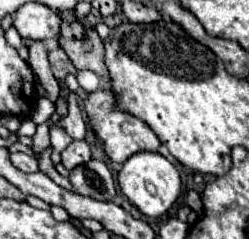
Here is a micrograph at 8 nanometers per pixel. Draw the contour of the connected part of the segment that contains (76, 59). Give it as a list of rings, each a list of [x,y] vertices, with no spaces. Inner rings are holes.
[[[88,27],[86,33],[86,41],[82,39],[60,39],[60,47],[66,51],[66,55],[70,57],[72,65],[80,71],[80,69],[90,69],[94,71],[98,77],[102,77],[102,81],[106,85],[110,85],[110,75],[108,69],[104,65],[104,45],[98,39],[98,35],[94,33],[92,27]]]

